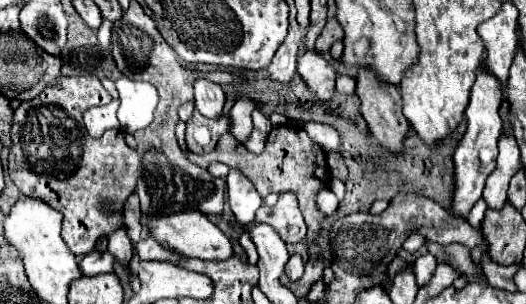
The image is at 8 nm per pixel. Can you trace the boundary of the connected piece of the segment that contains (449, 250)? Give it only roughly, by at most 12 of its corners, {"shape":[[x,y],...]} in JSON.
{"shape":[[427,242],[437,262],[449,262],[471,282],[481,268],[471,262],[471,250],[463,244],[441,246]]}

